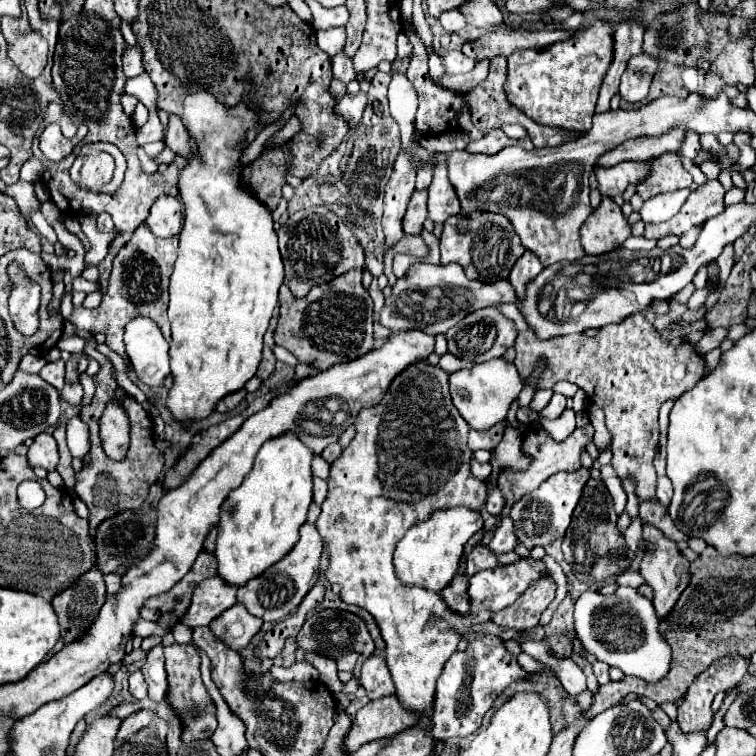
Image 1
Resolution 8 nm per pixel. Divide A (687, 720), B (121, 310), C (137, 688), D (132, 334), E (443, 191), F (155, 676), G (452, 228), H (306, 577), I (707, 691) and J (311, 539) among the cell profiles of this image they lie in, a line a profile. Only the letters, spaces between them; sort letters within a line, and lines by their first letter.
A I
B
C
D
E
F
G
H J

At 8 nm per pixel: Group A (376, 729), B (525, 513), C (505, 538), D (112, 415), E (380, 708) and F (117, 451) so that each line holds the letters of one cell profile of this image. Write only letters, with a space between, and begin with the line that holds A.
A E
B
C
D F

